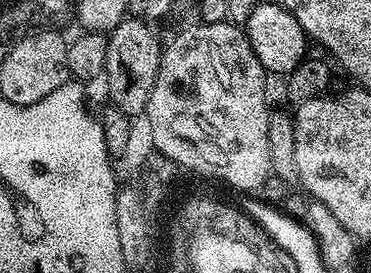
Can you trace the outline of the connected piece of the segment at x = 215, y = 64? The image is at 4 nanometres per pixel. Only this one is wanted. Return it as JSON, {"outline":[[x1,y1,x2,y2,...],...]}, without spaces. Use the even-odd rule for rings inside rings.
{"outline":[[197,22,196,27,188,27,172,44,163,48,164,66,160,71,159,82,156,84,155,94,152,95,151,117,152,127,155,131,156,142,168,155,176,156,181,163,191,164,201,170,207,169,211,171,212,179,218,181,221,179,224,183,229,183,232,187,237,187,240,193,256,193,261,190,263,182,269,179,273,174,271,163,271,149,269,138,267,136,267,123,270,114,270,106,268,107,268,87,264,84,266,72,264,66,258,61,258,57,254,53,254,49,250,45,245,28,243,26,229,23,201,23]]}

